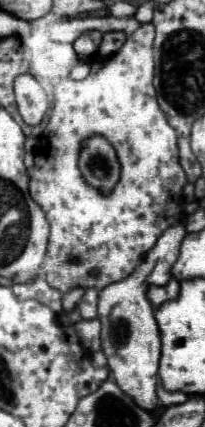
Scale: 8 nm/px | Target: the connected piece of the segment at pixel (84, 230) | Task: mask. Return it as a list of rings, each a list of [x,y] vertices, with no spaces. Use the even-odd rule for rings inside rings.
[[[145,23],[127,37],[123,47],[97,73],[91,73],[81,81],[63,79],[55,87],[55,107],[49,117],[45,137],[39,139],[43,159],[35,159],[35,167],[29,169],[29,191],[45,211],[51,225],[49,247],[41,271],[47,283],[61,293],[67,293],[73,287],[95,287],[101,291],[103,287],[125,279],[139,265],[141,255],[157,243],[159,235],[183,217],[183,187],[187,177],[179,163],[175,129],[167,123],[157,105],[157,93],[153,87],[153,39],[155,27]],[[93,135],[103,135],[115,147],[121,165],[119,183],[109,195],[91,187],[79,169],[81,141]]]

